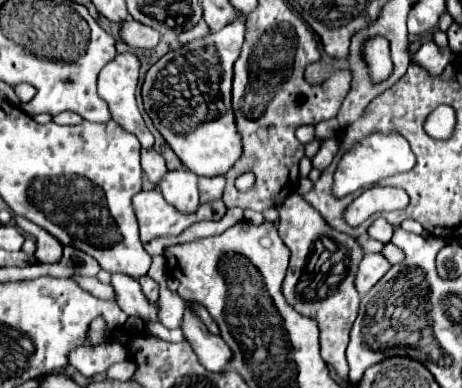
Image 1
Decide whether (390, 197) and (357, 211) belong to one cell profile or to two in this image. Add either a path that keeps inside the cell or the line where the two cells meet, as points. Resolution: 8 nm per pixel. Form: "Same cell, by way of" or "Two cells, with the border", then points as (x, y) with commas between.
Same cell, by way of (374, 206)

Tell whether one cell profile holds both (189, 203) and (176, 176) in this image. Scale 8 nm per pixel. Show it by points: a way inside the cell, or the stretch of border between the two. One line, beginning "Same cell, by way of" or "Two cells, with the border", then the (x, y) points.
Same cell, by way of (188, 203)

